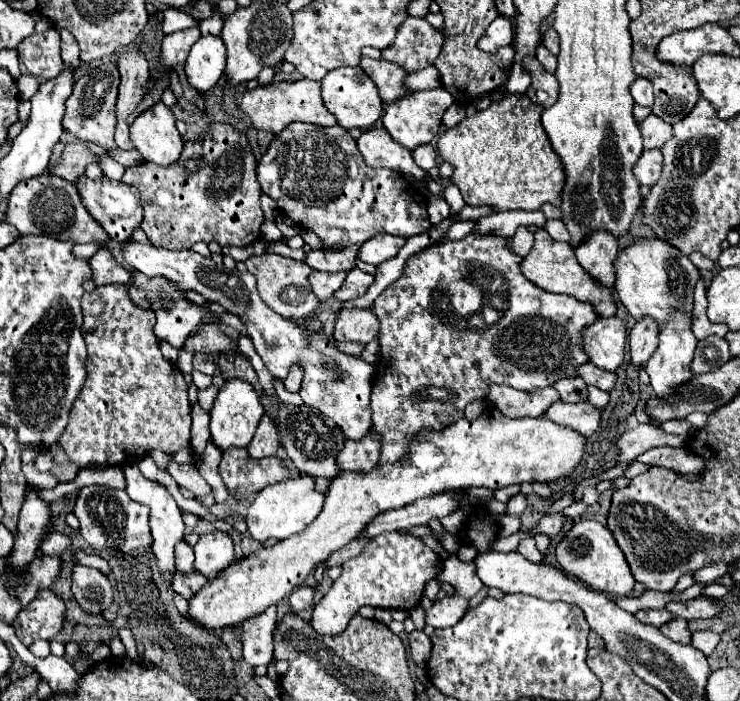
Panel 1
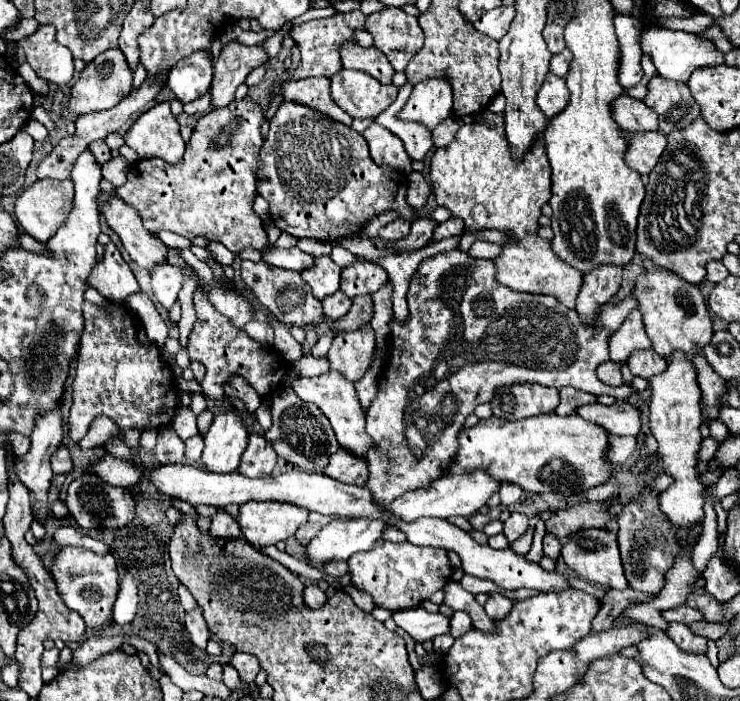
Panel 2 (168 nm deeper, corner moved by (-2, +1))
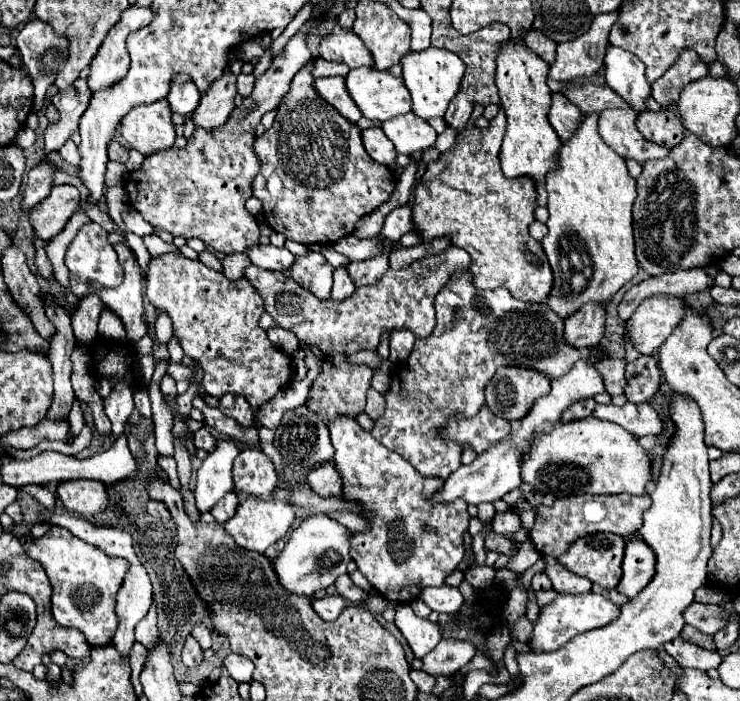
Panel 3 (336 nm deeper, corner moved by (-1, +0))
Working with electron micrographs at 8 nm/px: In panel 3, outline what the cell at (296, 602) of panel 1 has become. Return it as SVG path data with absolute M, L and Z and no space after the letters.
M326 595L324 599L312 599L312 607L324 621L334 621L346 607L346 601L340 595Z

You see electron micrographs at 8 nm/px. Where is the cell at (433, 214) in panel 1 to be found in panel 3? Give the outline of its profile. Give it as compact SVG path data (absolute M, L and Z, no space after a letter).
M348 235L344 239L338 239L332 247L334 251L346 255L350 261L364 261L364 259L376 257L382 251L380 235L376 235L374 239L358 239L356 235Z

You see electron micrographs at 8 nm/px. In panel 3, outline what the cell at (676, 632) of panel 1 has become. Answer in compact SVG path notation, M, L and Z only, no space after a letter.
M674 639L670 643L664 645L666 653L672 655L680 667L692 667L692 669L700 669L700 671L710 671L714 667L718 667L722 663L722 657L716 651L708 651L702 649L694 643L688 643L684 639Z

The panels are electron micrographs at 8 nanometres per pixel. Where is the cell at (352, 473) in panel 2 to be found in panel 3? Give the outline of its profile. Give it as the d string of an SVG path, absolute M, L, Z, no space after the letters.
M322 465L318 469L312 469L306 475L308 485L312 487L312 491L316 491L316 495L340 495L342 493L342 479L336 471L334 465Z

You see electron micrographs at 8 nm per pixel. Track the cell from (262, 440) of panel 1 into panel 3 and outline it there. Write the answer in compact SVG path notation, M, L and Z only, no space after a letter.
M244 449L234 459L234 489L248 495L268 497L278 485L272 461L260 449Z

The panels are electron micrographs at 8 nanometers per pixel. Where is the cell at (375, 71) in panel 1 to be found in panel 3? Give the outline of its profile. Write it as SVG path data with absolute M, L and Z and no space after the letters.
M336 25L320 43L318 47L320 57L326 61L346 63L350 69L354 67L372 67L372 55L364 47L362 39L346 27Z

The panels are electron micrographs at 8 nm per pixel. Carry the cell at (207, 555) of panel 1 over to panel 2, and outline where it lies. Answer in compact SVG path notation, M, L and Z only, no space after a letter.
M217 512L211 520L209 526L209 534L213 534L213 538L225 538L225 540L235 540L241 536L241 528L235 522L235 518L227 512Z

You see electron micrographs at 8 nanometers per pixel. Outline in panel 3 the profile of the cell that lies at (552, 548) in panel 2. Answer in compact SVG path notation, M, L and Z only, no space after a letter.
M544 557L544 561L546 561L546 575L550 577L554 585L554 591L568 593L568 595L580 595L592 589L592 583L588 579L570 573L566 567L560 567L554 557Z

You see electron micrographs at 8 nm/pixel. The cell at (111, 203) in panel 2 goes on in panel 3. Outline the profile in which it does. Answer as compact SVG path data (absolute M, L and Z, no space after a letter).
M166 253L162 257L152 257L150 261L148 299L158 311L164 311L172 319L174 337L184 349L184 355L194 359L204 371L202 385L208 395L216 399L224 393L242 395L254 409L258 409L268 403L286 383L290 383L292 359L282 349L274 347L266 331L258 325L258 319L264 313L264 303L248 279L240 277L230 281L222 271L214 271L196 259L188 259L180 253Z

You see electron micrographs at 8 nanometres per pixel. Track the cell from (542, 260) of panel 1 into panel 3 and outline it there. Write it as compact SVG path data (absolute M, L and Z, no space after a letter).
M500 105L498 115L490 121L486 129L464 129L454 145L440 154L436 163L428 163L426 173L420 183L414 187L414 231L422 237L422 243L428 243L436 237L448 237L452 245L462 247L470 253L470 273L476 289L494 289L506 287L512 297L528 303L546 301L552 289L552 271L548 259L542 251L542 245L528 233L528 225L534 221L536 209L536 185L528 177L506 179L500 169L500 143L506 132L507 119Z

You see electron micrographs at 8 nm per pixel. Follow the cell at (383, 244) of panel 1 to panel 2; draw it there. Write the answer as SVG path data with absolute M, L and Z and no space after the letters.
M397 218L391 224L387 224L385 228L381 228L379 236L383 242L399 242L401 238L409 236L409 228L411 228L411 222L403 222Z

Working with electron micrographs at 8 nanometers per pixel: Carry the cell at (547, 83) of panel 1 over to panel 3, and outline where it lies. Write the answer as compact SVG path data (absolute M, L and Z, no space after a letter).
M552 93L552 109L550 109L550 123L558 133L560 141L568 141L582 121L582 113L576 105L572 105L564 95Z

